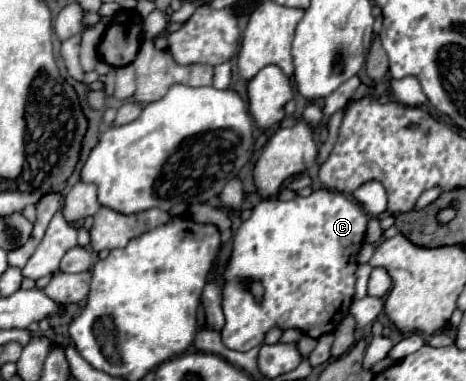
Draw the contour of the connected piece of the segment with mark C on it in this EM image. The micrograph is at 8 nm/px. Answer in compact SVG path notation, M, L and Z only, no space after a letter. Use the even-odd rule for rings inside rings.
M314 190L310 196L296 196L288 202L266 198L254 206L250 218L242 222L234 236L232 254L224 272L224 316L226 326L222 330L224 346L240 352L248 352L264 342L266 332L272 326L300 328L312 338L320 338L326 332L332 332L340 320L348 314L354 296L354 272L356 272L356 254L362 248L366 234L368 216L366 212L350 198L334 190ZM242 280L260 280L264 286L262 302L256 302L254 296L242 288Z

